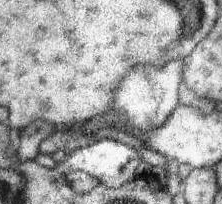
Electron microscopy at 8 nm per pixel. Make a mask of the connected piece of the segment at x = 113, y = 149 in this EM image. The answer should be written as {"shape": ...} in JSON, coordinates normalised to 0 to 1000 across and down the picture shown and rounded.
{"shape":[[[464,676],[383,725],[351,725],[252,824],[302,858],[333,838],[396,848],[486,922],[532,922],[626,868],[626,760],[572,706]]]}

